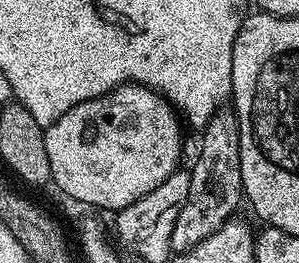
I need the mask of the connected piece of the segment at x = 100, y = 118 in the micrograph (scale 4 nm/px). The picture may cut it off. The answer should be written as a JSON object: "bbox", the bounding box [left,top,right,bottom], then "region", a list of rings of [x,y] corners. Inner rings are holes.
{"bbox":[44,83,182,211],"region":[[[120,83],[107,95],[84,101],[64,113],[51,127],[45,128],[44,149],[48,149],[48,165],[53,186],[58,186],[70,199],[103,207],[106,211],[123,211],[132,201],[140,201],[156,185],[164,185],[182,159],[182,127],[180,116],[165,99],[141,83]]]}

